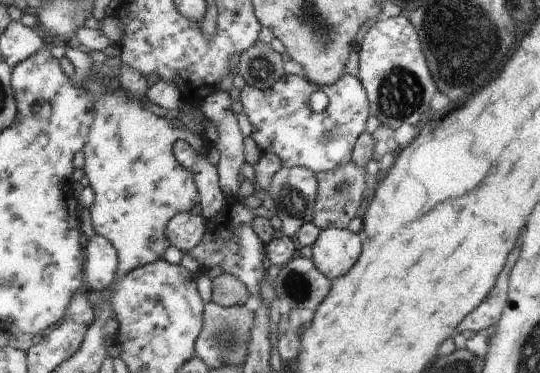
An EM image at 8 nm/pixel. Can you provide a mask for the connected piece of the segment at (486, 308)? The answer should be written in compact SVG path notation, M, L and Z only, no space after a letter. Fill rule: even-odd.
M518 246L508 254L508 260L506 260L504 268L500 271L494 288L489 292L489 295L484 299L484 302L475 308L464 319L462 324L456 327L457 333L464 332L480 332L480 330L486 330L490 326L494 326L501 317L503 308L507 303L507 292L509 289L509 274L514 266L514 263L518 260L520 249Z

